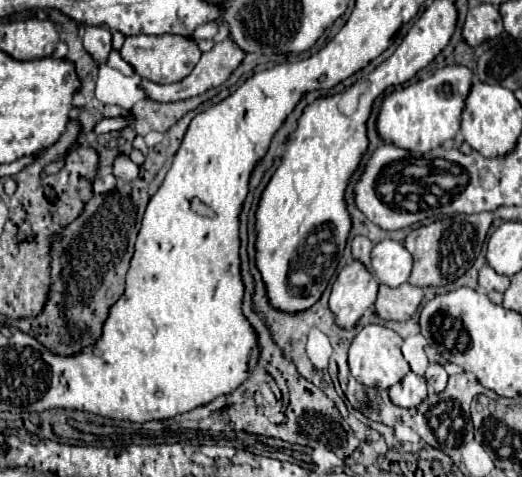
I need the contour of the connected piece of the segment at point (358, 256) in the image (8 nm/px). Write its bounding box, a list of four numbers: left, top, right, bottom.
[351,236,373,270]

